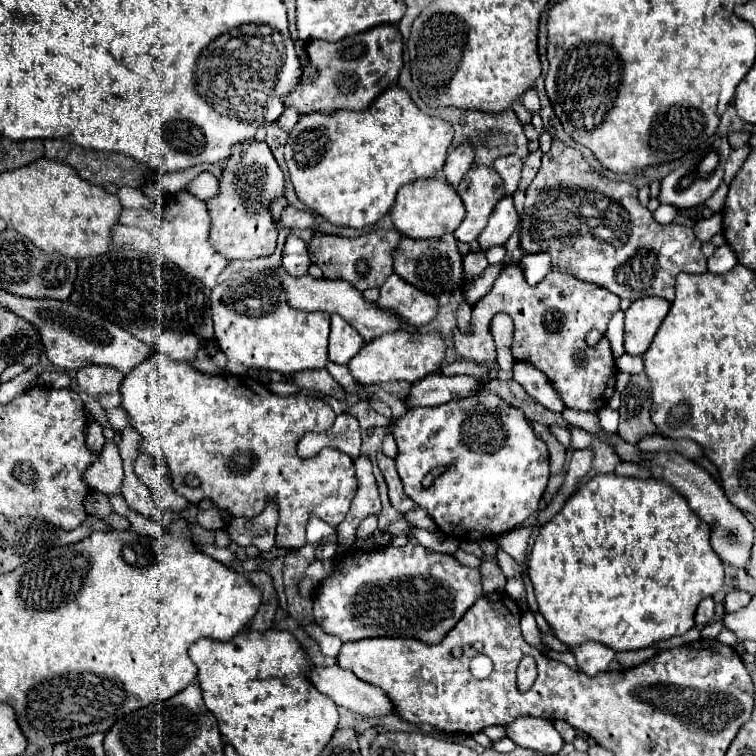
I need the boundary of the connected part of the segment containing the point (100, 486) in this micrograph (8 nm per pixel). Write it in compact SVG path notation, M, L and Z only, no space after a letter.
M107 444L101 452L101 458L87 468L85 482L91 490L97 490L105 496L121 494L123 484L123 464L115 444Z

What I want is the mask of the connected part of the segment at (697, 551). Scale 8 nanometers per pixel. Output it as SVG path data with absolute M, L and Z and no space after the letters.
M599 474L585 482L565 504L563 508L553 516L551 522L543 524L539 530L539 536L535 540L535 548L531 550L529 556L529 576L531 584L535 588L535 598L539 604L541 616L547 620L547 624L553 628L555 636L567 644L567 646L577 646L581 642L593 640L611 646L613 650L639 650L655 644L657 640L681 636L687 630L693 628L693 616L697 610L697 604L703 598L715 596L723 588L723 562L715 554L715 550L709 544L709 528L699 520L699 516L693 516L689 512L689 506L685 498L681 498L669 484L665 482L653 482L653 480L641 480L641 478L623 478L615 474Z

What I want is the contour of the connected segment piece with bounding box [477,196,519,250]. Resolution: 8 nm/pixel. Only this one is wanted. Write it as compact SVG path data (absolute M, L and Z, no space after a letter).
M511 196L501 198L489 218L487 228L477 238L481 244L481 250L489 250L493 246L503 246L507 242L507 238L513 234L513 230L517 228L517 224L519 224L519 216L513 206L513 198Z

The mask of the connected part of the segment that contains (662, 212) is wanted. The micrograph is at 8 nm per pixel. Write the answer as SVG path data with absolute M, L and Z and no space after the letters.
M661 204L661 206L653 212L653 218L655 218L659 224L671 224L675 216L677 216L677 210L675 210L671 204Z

